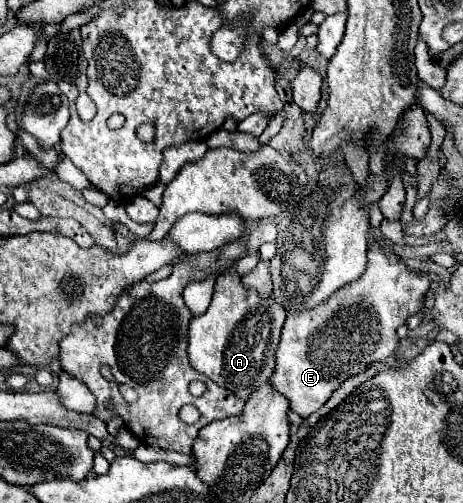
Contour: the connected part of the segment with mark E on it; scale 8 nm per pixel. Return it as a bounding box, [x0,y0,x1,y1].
[270,244,430,418]

